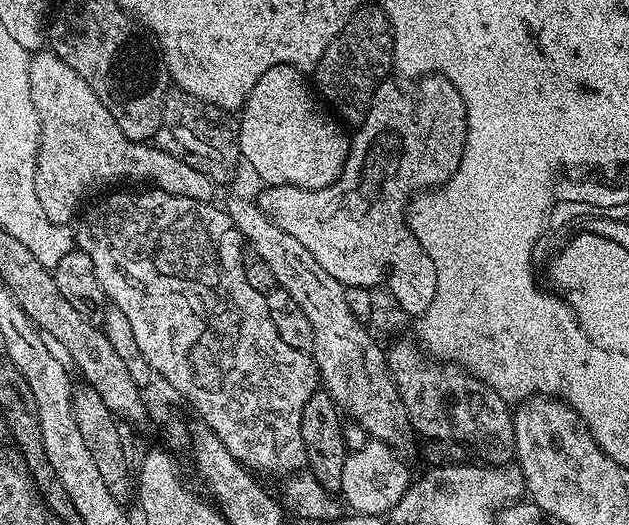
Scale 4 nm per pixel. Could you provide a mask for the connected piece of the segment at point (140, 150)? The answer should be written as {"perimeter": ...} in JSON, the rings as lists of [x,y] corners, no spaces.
{"perimeter":[[[42,49],[30,58],[29,80],[31,81],[31,97],[28,102],[33,104],[39,117],[41,136],[37,146],[37,168],[35,169],[35,193],[39,193],[39,205],[43,205],[43,213],[52,223],[62,225],[72,224],[73,214],[77,206],[85,199],[88,191],[101,187],[104,183],[113,183],[124,175],[133,179],[154,179],[156,186],[162,191],[170,191],[183,197],[198,199],[204,203],[210,202],[214,197],[215,184],[208,175],[189,164],[188,158],[180,154],[172,155],[169,151],[160,151],[157,147],[149,147],[148,142],[132,143],[131,140],[119,129],[115,117],[95,97],[91,85],[75,73],[75,69],[67,61],[59,58],[52,49]]]}

